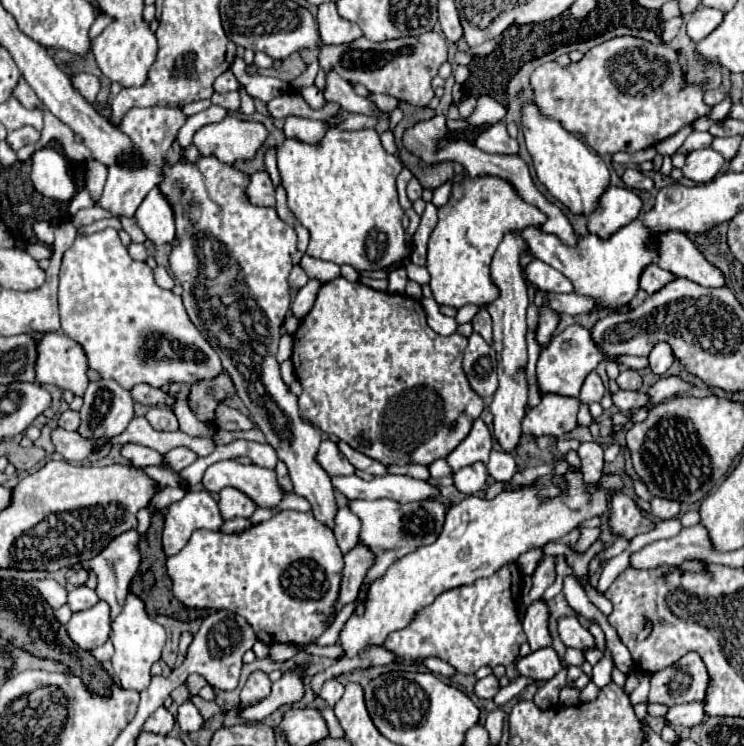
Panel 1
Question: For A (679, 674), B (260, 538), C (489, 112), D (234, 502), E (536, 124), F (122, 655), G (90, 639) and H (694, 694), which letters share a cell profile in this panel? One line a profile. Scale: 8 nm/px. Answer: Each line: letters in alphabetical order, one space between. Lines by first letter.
A H
B
C
D
E
F
G

